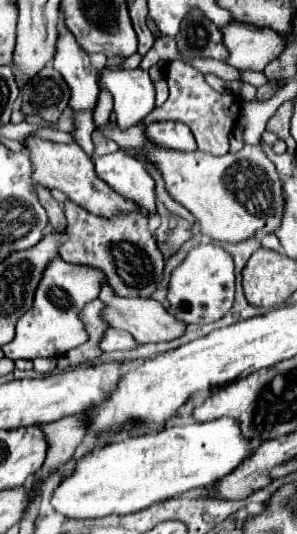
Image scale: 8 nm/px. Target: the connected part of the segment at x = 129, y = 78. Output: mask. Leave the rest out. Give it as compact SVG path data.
M102 69L100 85L108 87L108 91L112 93L113 110L121 129L127 129L134 123L142 121L152 111L152 99L154 99L156 91L154 91L154 83L152 83L148 71Z

